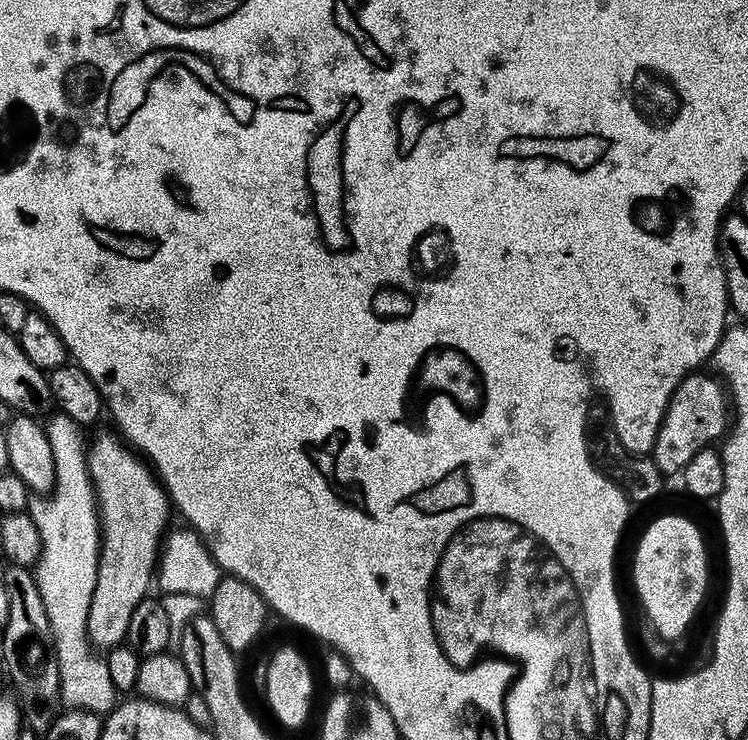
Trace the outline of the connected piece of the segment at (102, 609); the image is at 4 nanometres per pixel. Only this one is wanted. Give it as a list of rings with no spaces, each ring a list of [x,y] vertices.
[[[111,435],[98,437],[86,448],[88,473],[92,479],[92,490],[96,494],[96,511],[101,534],[98,574],[88,615],[88,638],[96,650],[118,648],[127,641],[130,618],[138,602],[149,595],[148,583],[153,583],[162,541],[169,527],[167,524],[170,501],[168,493],[164,491],[164,485],[160,483],[155,471],[119,435]]]

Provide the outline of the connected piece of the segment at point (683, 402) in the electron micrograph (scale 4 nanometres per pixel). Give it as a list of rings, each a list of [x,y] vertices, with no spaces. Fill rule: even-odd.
[[[700,375],[685,376],[684,381],[674,390],[664,411],[662,440],[663,444],[665,440],[664,452],[672,464],[679,465],[682,460],[676,453],[676,446],[680,446],[685,459],[690,460],[694,457],[695,451],[715,445],[717,443],[715,440],[719,441],[730,428],[730,396],[725,385],[711,375],[710,377]]]

